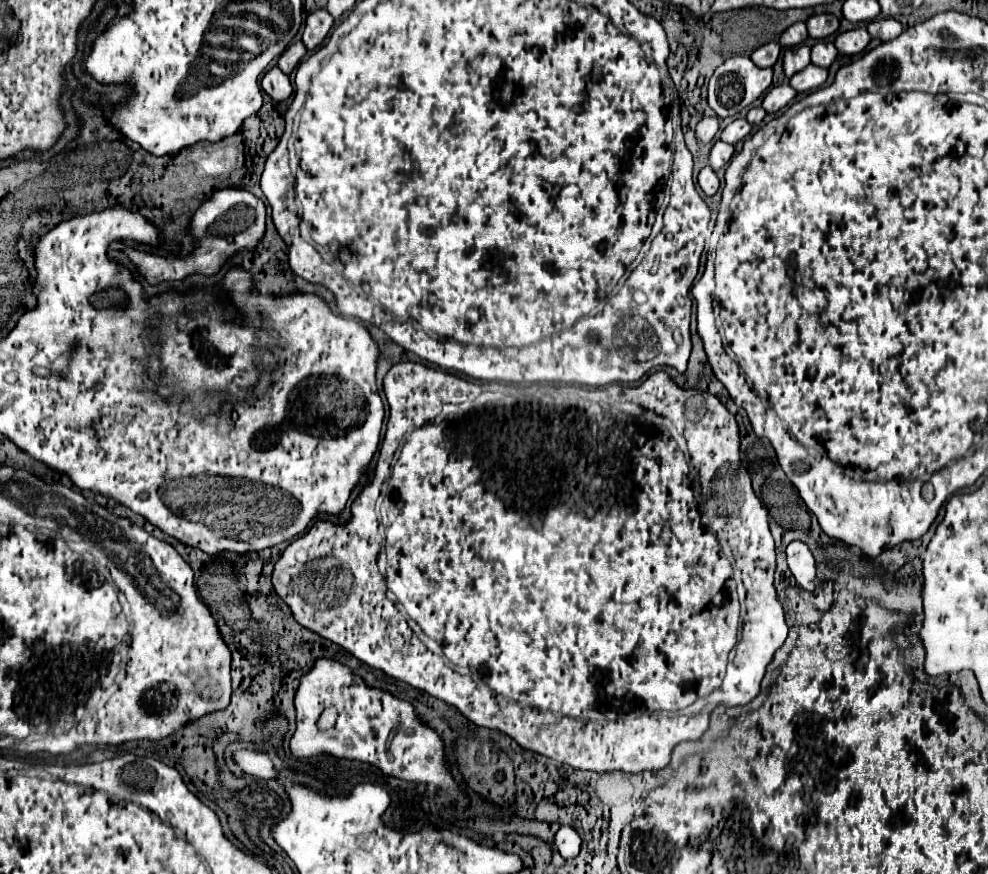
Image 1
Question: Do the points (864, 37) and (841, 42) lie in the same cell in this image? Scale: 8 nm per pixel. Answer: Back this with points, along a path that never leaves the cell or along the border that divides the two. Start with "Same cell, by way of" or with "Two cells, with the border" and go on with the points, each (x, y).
Same cell, by way of (852, 38)

